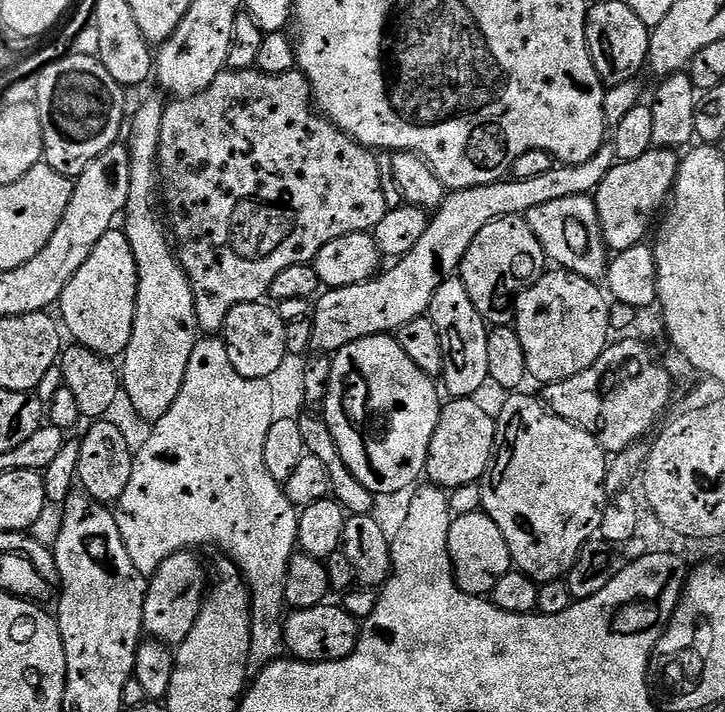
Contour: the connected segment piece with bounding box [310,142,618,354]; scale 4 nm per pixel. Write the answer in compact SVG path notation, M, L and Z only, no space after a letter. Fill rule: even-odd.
M605 142L598 150L598 154L594 154L594 158L581 164L553 166L550 170L546 170L546 174L541 174L538 178L526 178L525 180L505 178L496 181L495 184L463 188L457 192L449 191L439 208L431 213L425 234L415 243L409 253L391 265L393 268L389 272L381 271L375 278L361 284L325 291L315 301L314 311L310 316L312 321L311 347L320 354L335 354L362 338L395 334L402 326L406 326L406 322L414 322L414 318L428 315L428 307L434 298L434 290L438 290L438 286L442 286L442 282L453 279L459 273L462 258L466 254L466 250L470 250L470 242L474 242L474 238L478 238L478 230L482 230L482 226L503 216L524 216L530 210L534 210L546 202L558 202L558 198L574 198L595 193L602 178L606 178L608 171L617 162L614 146L610 142Z

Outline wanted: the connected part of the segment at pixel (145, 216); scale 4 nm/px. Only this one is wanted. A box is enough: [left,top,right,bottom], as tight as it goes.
[122,82,198,422]

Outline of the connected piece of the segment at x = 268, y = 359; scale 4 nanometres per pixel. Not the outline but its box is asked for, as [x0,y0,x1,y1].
[222,302,289,380]

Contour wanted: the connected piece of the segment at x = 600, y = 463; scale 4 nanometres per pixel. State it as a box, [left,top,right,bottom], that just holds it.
[480,394,610,582]

